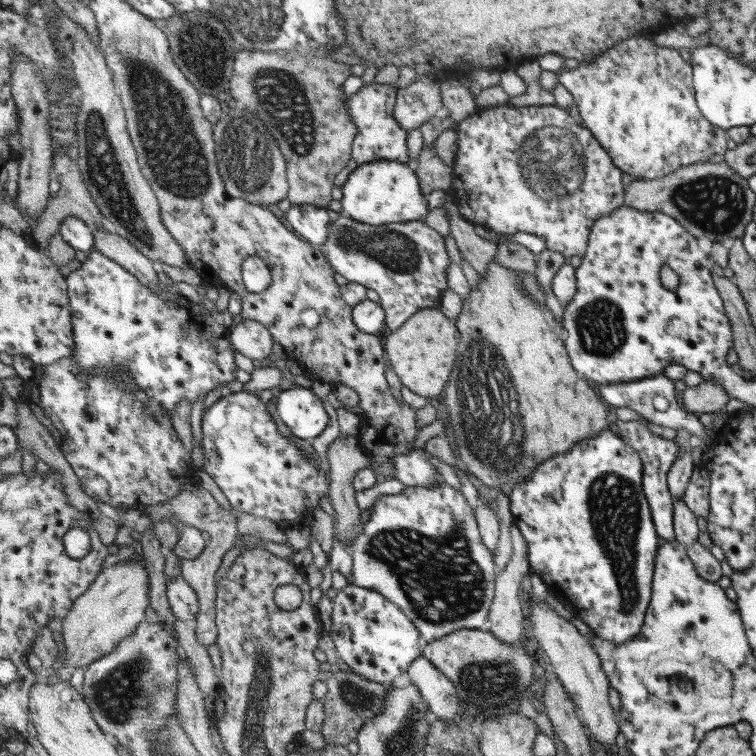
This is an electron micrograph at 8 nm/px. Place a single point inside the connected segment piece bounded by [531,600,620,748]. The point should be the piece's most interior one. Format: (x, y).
(572, 656)

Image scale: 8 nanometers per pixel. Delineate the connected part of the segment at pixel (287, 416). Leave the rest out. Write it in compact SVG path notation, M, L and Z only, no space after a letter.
M309 387L285 389L278 398L279 416L294 436L317 438L329 426L329 414L321 398Z

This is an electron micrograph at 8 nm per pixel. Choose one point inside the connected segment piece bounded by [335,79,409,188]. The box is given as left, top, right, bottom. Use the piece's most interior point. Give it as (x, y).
(372, 109)

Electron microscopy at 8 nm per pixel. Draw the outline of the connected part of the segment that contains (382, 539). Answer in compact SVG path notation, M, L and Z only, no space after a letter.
M443 480L437 486L409 486L401 494L381 495L371 508L369 515L369 520L364 524L363 534L359 534L355 538L355 542L350 549L353 558L351 570L354 576L353 584L374 590L379 595L385 596L390 602L397 604L417 626L424 643L433 643L435 640L440 640L462 629L482 629L488 625L490 609L496 594L497 576L495 576L495 570L493 570L496 560L494 555L491 554L491 550L485 546L475 511L471 510L471 506L467 504L467 498L463 496L461 491L454 490Z

